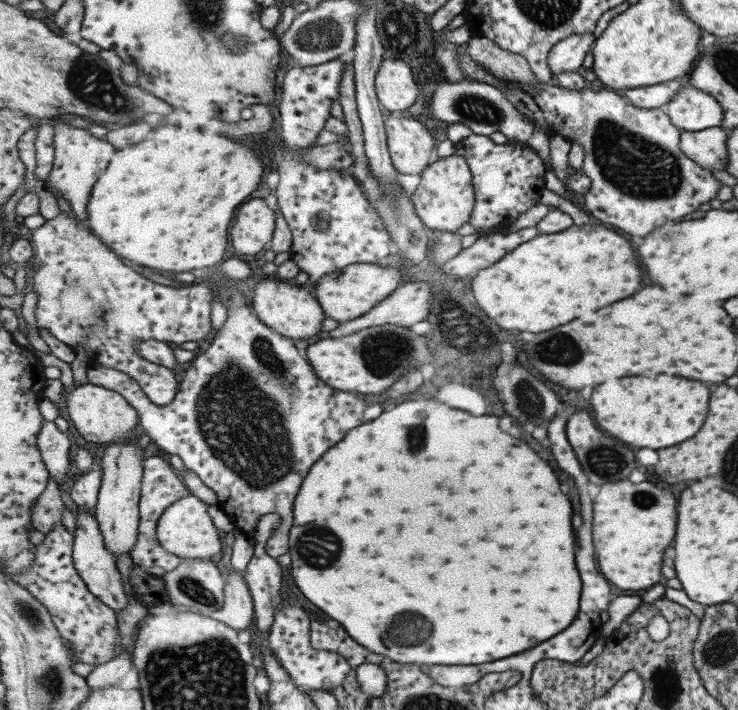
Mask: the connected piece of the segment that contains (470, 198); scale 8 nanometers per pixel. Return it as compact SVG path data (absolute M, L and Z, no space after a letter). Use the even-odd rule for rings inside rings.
M452 154L435 159L420 176L420 183L411 198L414 200L415 210L428 227L437 231L457 232L461 226L471 222L475 212L476 194L474 174L465 157Z

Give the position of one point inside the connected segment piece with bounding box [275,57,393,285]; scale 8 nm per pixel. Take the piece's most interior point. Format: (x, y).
(334, 225)

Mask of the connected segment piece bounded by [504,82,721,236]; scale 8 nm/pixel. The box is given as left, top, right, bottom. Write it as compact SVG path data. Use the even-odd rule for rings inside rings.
M551 82L537 85L507 83L510 84L504 92L507 98L537 128L546 132L549 140L561 134L567 141L583 147L585 162L581 172L593 180L591 190L584 195L584 204L588 212L602 222L617 226L633 236L649 236L669 220L681 220L697 212L701 204L716 198L721 186L719 180L709 169L702 168L682 152L682 130L674 125L670 115L663 110L633 106L621 92L611 88L595 92L591 88L577 90L559 84L554 86Z

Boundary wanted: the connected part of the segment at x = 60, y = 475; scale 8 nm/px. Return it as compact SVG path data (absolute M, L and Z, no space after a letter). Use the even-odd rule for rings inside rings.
M45 421L42 434L38 438L39 449L42 450L43 460L50 470L51 476L63 486L72 480L71 458L72 438L65 432L61 432L54 421Z

